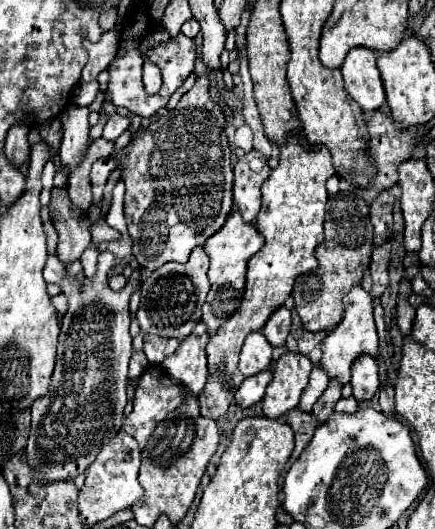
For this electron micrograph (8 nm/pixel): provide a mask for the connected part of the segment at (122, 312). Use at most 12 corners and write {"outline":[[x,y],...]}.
{"outline":[[109,251],[75,279],[47,397],[31,407],[37,481],[75,479],[125,421],[129,297]]}

